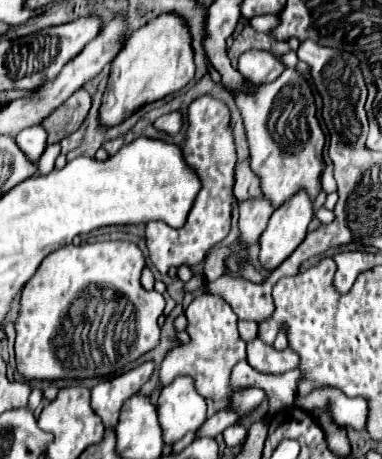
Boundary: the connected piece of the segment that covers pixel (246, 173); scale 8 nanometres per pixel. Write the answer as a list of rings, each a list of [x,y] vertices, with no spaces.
[[[244,160],[236,166],[236,184],[234,184],[234,196],[242,202],[246,198],[258,196],[260,190],[260,178],[252,172],[250,160]]]

